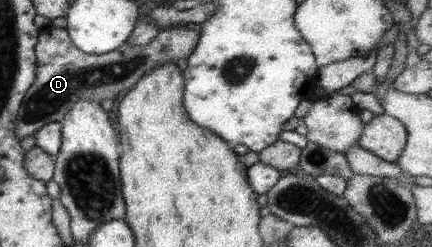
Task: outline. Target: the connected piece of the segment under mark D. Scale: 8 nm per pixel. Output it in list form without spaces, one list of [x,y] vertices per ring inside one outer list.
[[[48,24],[44,29],[40,29],[37,44],[34,46],[36,75],[16,116],[16,137],[21,140],[25,136],[33,135],[44,124],[60,122],[75,102],[112,99],[119,92],[131,89],[134,82],[154,66],[167,61],[176,62],[178,58],[187,58],[196,46],[198,35],[199,30],[169,28],[159,31],[146,45],[130,46],[123,43],[111,52],[94,55],[75,48],[63,28]]]

